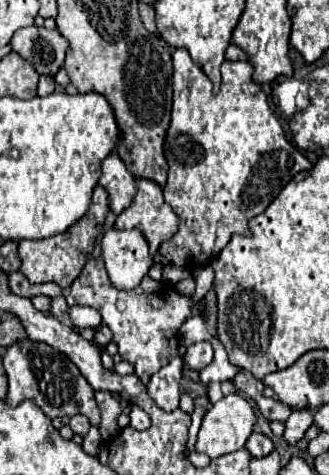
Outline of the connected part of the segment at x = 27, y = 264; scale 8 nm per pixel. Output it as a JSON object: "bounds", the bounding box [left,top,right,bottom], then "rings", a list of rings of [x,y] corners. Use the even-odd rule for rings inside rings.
{"bounds":[18,185,108,289],"rings":[[[98,185],[94,189],[94,197],[92,197],[92,205],[90,205],[88,213],[82,219],[78,219],[68,231],[54,235],[54,237],[48,237],[48,239],[42,239],[42,241],[20,241],[18,243],[18,255],[22,259],[20,271],[26,275],[26,279],[30,283],[54,281],[62,289],[70,287],[72,281],[80,275],[86,261],[90,259],[90,253],[94,249],[94,241],[102,233],[106,213],[108,213],[108,193],[104,187]]]}

